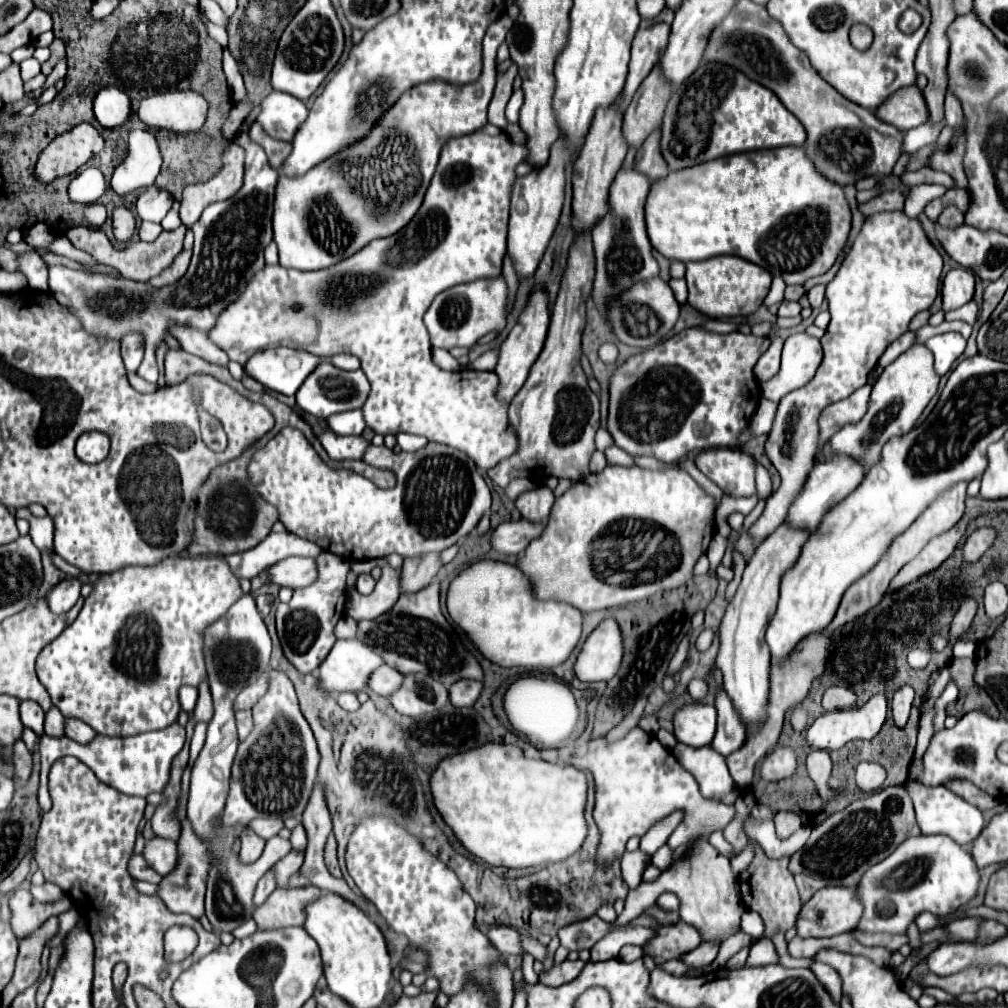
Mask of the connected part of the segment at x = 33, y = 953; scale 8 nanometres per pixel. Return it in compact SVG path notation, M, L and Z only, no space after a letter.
M52 917L34 935L20 941L20 953L16 959L16 969L14 969L12 981L2 991L2 1005L4 1007L10 1007L12 999L18 993L22 993L24 989L28 989L30 985L34 985L38 981L42 949L46 945L46 941L58 933L58 927L60 927L58 917Z

